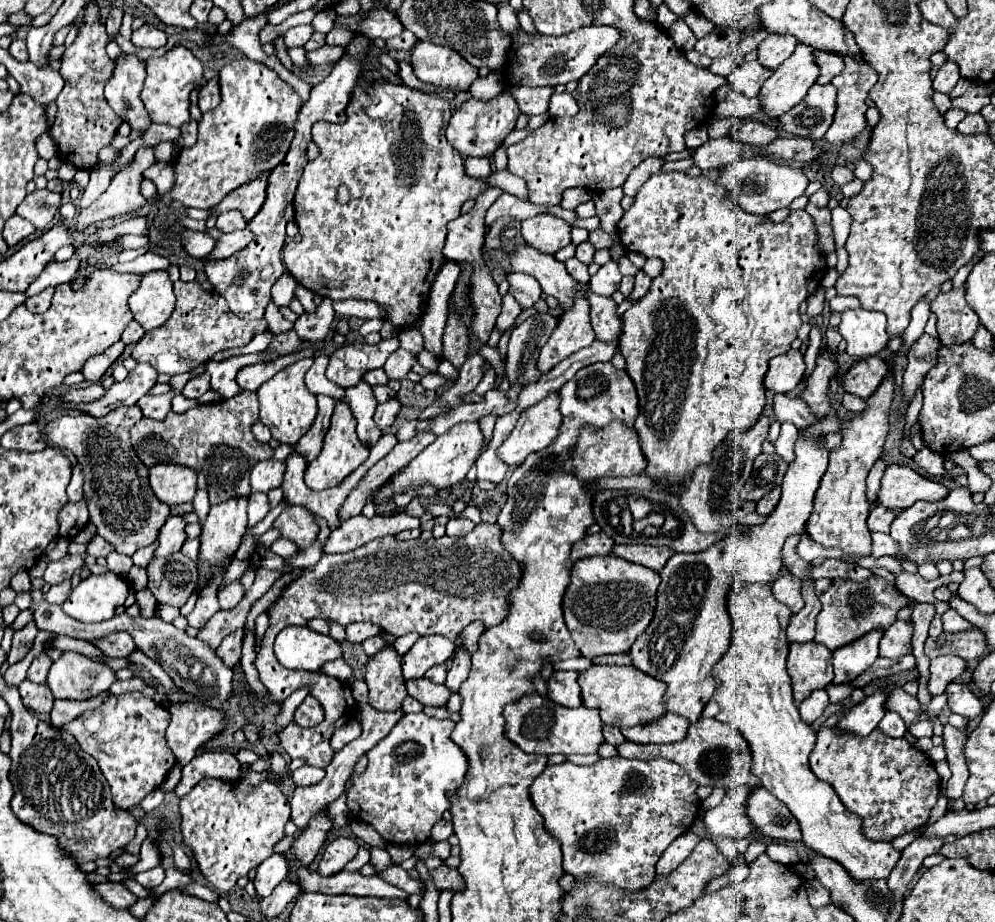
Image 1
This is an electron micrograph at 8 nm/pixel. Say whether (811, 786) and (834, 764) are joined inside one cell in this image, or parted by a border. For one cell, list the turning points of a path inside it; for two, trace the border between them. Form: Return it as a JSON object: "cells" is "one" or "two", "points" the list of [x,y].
{"cells":"two","points":[[816,734],[815,747],[809,758],[813,774],[833,787],[833,790],[835,790],[847,810],[860,816]]}

